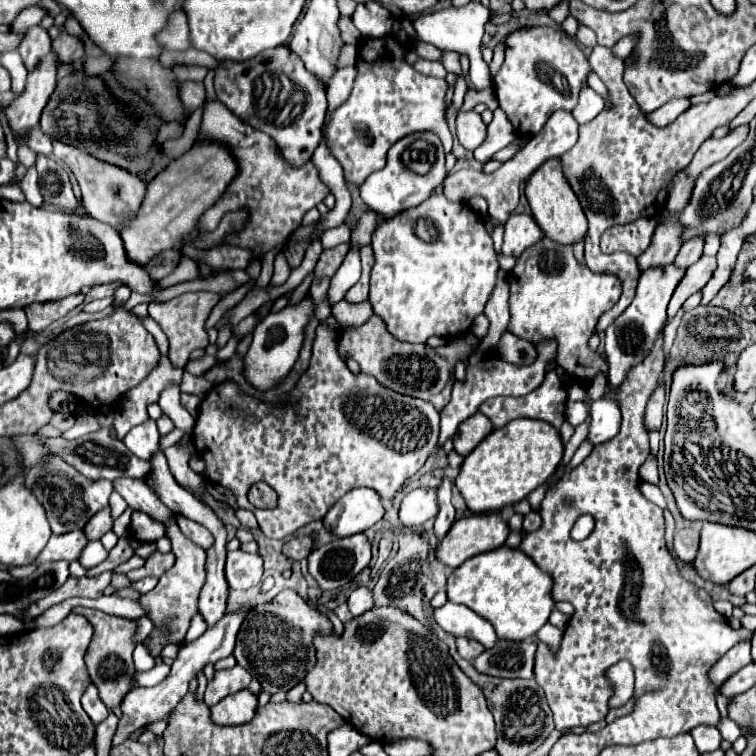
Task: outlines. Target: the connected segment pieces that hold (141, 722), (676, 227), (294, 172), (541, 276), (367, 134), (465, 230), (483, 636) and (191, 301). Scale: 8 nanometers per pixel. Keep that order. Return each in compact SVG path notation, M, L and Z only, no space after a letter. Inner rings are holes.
M238 611L238 613L234 613L234 615L224 615L216 625L208 627L208 629L204 631L204 635L200 635L198 639L194 639L192 643L188 643L186 647L180 647L178 659L174 659L172 669L170 669L168 677L166 677L162 683L158 683L156 687L148 687L148 689L132 689L132 691L128 691L128 695L124 695L124 699L122 699L122 703L120 703L122 717L120 717L120 721L118 721L118 727L116 727L114 737L112 737L112 747L124 743L134 731L142 729L146 723L150 723L150 721L160 721L164 715L172 713L174 707L178 705L178 701L186 695L190 679L196 677L196 673L202 671L206 663L216 663L218 659L224 659L224 657L232 655L234 641L236 641L236 633L238 633L242 621L244 621L242 611Z
M670 213L670 217L662 225L656 227L648 251L644 251L638 257L640 269L644 271L644 269L654 267L654 265L672 263L682 247L680 235L684 233L684 229L686 227L680 223L680 213Z
M220 101L206 103L200 133L206 133L206 137L210 137L208 133L212 133L214 141L230 145L238 161L238 175L228 185L226 193L220 197L220 203L210 207L198 221L204 231L214 231L226 211L238 211L240 207L246 209L250 213L248 223L240 233L230 235L228 239L230 245L254 249L260 255L268 253L276 245L282 245L288 239L288 235L294 229L298 229L306 211L316 207L330 193L330 189L318 177L318 171L312 161L308 161L302 167L292 167L282 159L280 149L272 137L250 127L248 123L242 123L242 119L238 119ZM258 233L260 233L260 243L258 243Z
M544 237L518 257L516 267L508 273L508 283L508 331L534 345L550 339L556 341L556 363L574 377L574 381L592 381L598 373L606 377L608 363L598 351L588 347L588 339L596 333L596 319L620 299L620 279L616 279L616 275L590 271L584 263L576 261L572 245L560 245Z
M386 37L384 39L384 49L386 53L382 57L376 57L376 39L362 39L360 45L360 55L358 55L358 77L354 83L354 89L348 97L348 101L334 113L332 121L328 123L328 131L326 131L326 139L328 145L332 149L332 155L340 161L342 169L344 169L344 177L348 183L356 183L362 185L364 179L382 169L386 163L386 153L388 149L402 137L410 135L410 133L418 133L418 131L432 131L440 137L446 153L452 151L452 133L448 129L448 121L446 121L446 91L448 91L448 83L444 79L435 77L425 77L422 73L418 73L414 67L404 63L404 53L408 51L400 41L396 41L394 37Z
M442 193L431 196L412 211L400 213L390 221L384 221L372 233L372 247L376 263L370 277L370 305L374 315L384 319L388 331L406 343L426 343L428 337L456 337L472 327L474 317L484 311L484 305L496 287L496 273L500 269L498 257L492 245L492 237L486 231L484 221L464 203L449 201ZM416 218L431 219L439 232L439 241L424 243L414 233Z
M446 603L444 607L436 609L434 613L436 623L452 633L454 637L468 637L468 639L476 639L480 641L486 649L494 647L498 637L494 633L494 627L482 619L480 615L476 615L474 611L470 611L466 605L456 605L456 603Z
M198 291L198 293L184 293L166 303L148 305L150 315L154 315L156 323L160 323L160 329L166 333L166 337L170 341L170 361L174 367L184 367L196 349L208 347L208 333L204 329L204 323L208 319L212 307L218 301L220 301L220 295L210 293L210 291Z

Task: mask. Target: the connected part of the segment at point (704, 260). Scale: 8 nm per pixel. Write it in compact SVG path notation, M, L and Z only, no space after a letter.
M704 255L704 257L700 257L700 261L696 261L692 267L688 267L682 283L676 287L676 291L668 303L668 323L676 315L676 311L682 307L682 303L692 293L696 293L698 289L702 289L708 283L714 269L716 269L716 257L714 255Z

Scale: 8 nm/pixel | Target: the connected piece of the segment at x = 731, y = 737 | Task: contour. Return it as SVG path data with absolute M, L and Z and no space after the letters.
M720 717L718 731L722 733L722 739L724 739L724 741L730 741L730 743L734 743L738 737L746 735L746 731L750 731L750 727L748 727L748 729L742 729L742 727L740 727L736 721L732 721L730 717L728 717L728 719Z

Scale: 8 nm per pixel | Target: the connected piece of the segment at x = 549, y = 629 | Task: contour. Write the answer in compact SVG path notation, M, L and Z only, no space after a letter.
M546 623L546 625L536 633L536 637L538 637L540 641L544 641L544 643L548 643L548 645L556 647L556 645L558 645L558 641L562 639L562 631L560 631L560 629L556 629L554 625Z

